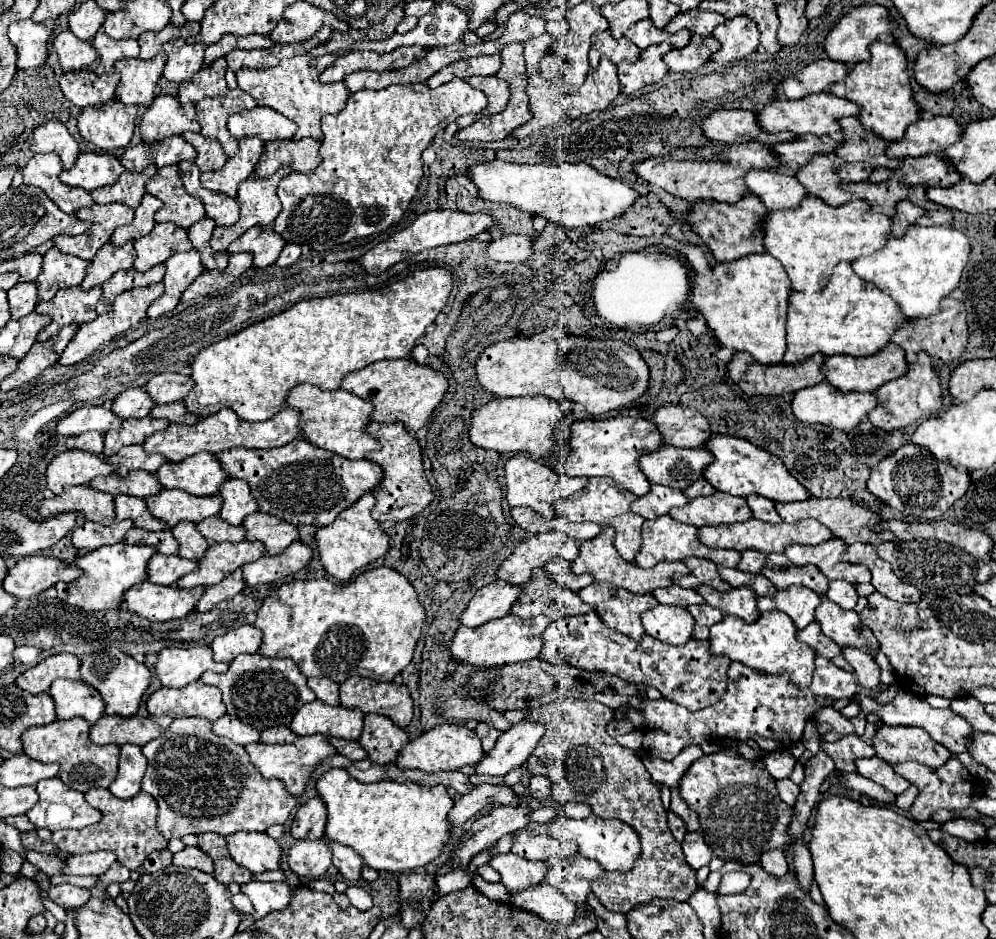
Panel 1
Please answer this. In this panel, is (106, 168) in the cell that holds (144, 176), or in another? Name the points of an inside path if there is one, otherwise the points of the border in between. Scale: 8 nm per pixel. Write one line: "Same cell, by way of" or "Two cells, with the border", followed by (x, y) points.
Two cells, with the border (90, 192), (102, 186), (115, 184), (125, 169)

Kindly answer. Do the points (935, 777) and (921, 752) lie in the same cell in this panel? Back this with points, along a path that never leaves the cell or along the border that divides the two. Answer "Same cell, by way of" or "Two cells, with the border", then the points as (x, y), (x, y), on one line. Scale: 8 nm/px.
Two cells, with the border (893, 765), (914, 761), (932, 768), (939, 768), (947, 764), (949, 759), (955, 755)

